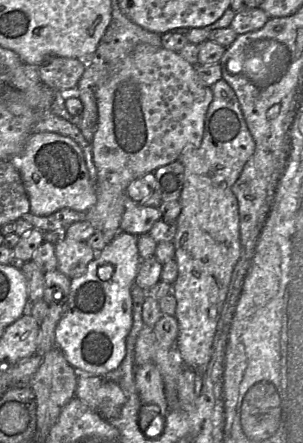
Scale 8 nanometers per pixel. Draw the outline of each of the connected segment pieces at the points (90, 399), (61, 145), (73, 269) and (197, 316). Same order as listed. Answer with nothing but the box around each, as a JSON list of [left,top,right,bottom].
[[75,372,126,421],[9,132,96,216],[55,236,99,280],[172,78,255,373]]

